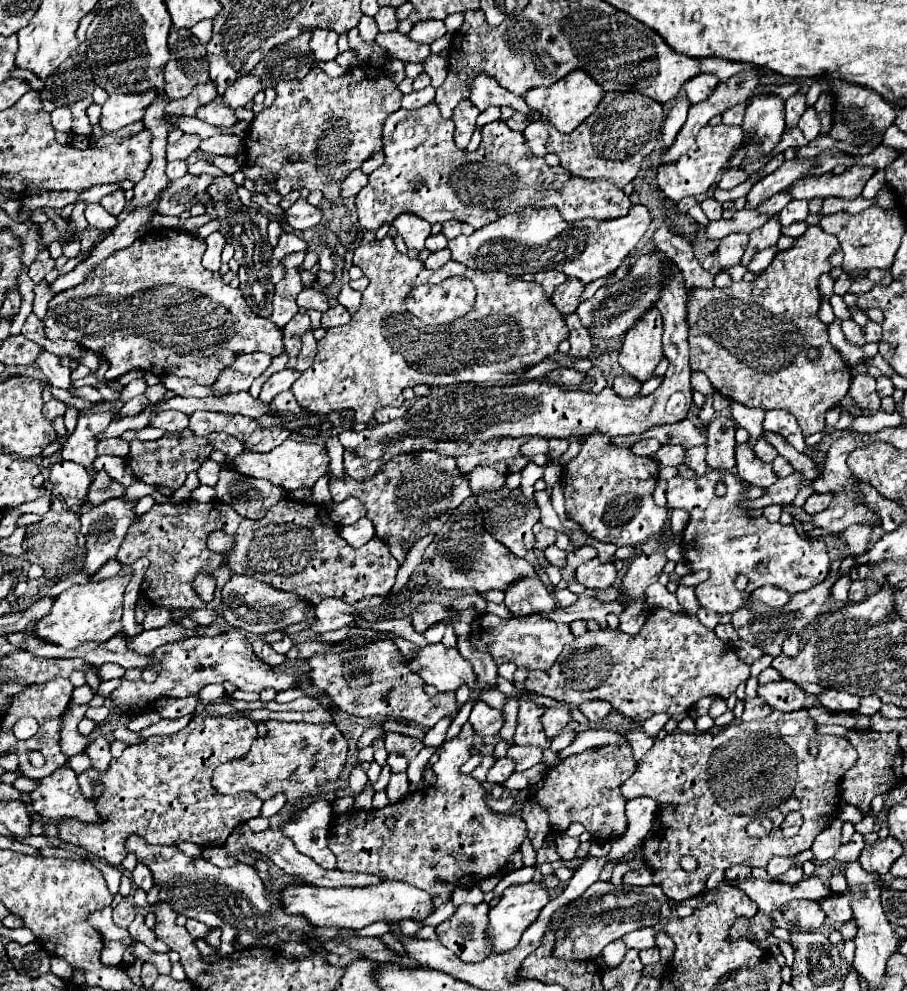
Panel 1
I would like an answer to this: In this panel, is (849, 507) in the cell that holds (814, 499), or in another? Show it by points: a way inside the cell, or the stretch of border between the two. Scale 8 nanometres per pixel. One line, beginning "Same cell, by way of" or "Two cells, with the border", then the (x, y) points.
Two cells, with the border (803, 507), (805, 509), (805, 512), (809, 513), (810, 515), (815, 515), (819, 512), (824, 512), (833, 503), (833, 500), (835, 499), (834, 493)

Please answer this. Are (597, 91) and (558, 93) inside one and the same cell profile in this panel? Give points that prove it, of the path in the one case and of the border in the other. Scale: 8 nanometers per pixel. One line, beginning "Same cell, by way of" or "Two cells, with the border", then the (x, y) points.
Same cell, by way of (577, 92)

